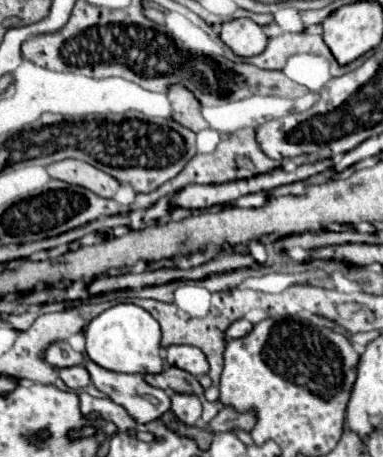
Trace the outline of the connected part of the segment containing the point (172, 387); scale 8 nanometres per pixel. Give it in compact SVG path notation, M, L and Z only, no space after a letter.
M167 366L163 368L161 374L145 374L143 376L147 384L161 388L165 392L183 392L183 394L203 394L201 384L197 382L197 378L177 366Z

